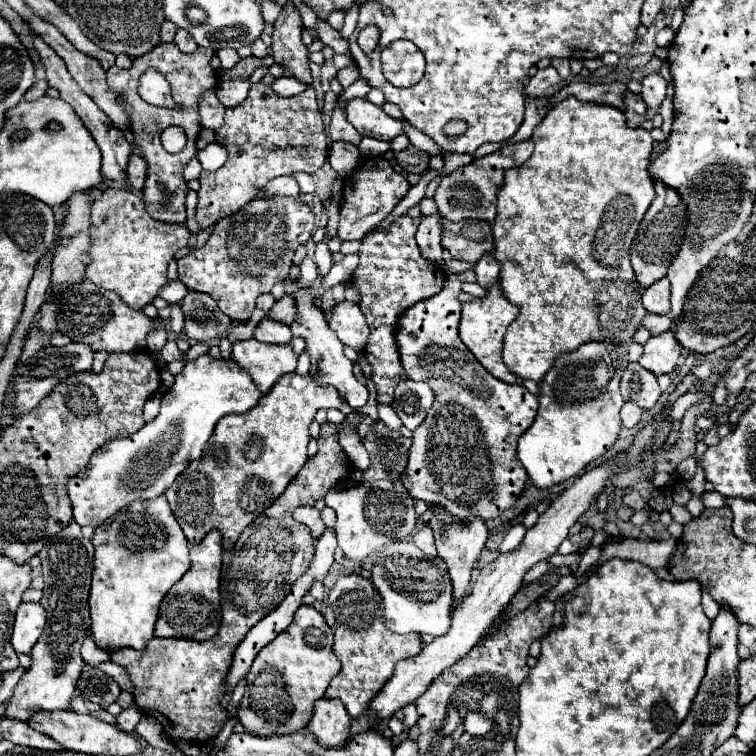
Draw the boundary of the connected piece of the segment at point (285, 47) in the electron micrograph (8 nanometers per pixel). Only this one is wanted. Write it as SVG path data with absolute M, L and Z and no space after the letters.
M292 6L282 8L272 32L272 56L274 62L282 66L284 76L292 76L310 86L312 76L308 68L308 50L300 40L300 32L300 14Z

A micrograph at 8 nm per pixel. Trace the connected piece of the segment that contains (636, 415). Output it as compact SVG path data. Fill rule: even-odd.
M626 402L620 410L620 416L622 416L622 424L624 428L634 428L638 422L640 422L640 416L642 416L642 408L632 404L632 402Z

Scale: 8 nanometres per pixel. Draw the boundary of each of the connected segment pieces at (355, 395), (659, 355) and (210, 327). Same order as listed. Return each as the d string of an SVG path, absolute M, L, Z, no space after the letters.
M298 288L294 292L294 300L296 300L296 320L290 324L292 334L304 338L306 342L306 352L310 354L310 376L314 376L314 380L318 384L330 384L334 386L352 408L360 408L366 404L368 400L368 390L364 384L360 384L352 372L354 362L348 360L344 356L344 344L334 336L334 332L330 332L330 326L326 322L326 316L322 312L320 306L316 306L316 298L308 292L308 288Z
M668 330L648 338L648 342L644 344L644 354L640 356L638 362L652 374L660 376L674 372L680 356L682 356L682 346L676 340L674 332Z
M188 292L182 300L182 310L186 312L184 336L194 342L218 342L232 324L232 320L222 314L216 300L202 292Z

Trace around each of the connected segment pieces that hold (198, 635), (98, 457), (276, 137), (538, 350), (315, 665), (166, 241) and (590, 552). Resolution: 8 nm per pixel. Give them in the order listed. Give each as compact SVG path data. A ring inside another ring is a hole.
M210 530L202 542L190 548L190 570L182 580L170 588L160 604L156 622L156 636L160 638L186 638L204 642L210 640L220 626L220 564L222 564L222 534Z
M208 354L188 362L174 384L162 396L160 414L144 424L138 432L118 438L98 448L88 466L80 472L80 480L68 482L74 522L80 526L100 526L132 500L148 500L164 494L176 476L204 452L216 422L226 414L242 414L250 410L262 396L246 372L232 360L212 360Z
M254 84L250 88L250 96L242 104L234 108L226 108L226 118L224 118L224 124L216 130L216 140L228 148L228 160L220 170L200 174L202 186L198 190L198 206L196 206L196 220L200 230L212 228L220 218L238 212L244 204L254 200L258 192L266 186L266 182L272 178L292 174L296 170L314 174L316 170L322 168L328 152L324 122L320 118L314 88L306 88L302 94L292 98L282 98L272 88L264 84Z
M566 98L550 108L546 118L534 128L532 140L534 140L532 156L522 166L506 172L504 186L498 192L498 216L492 222L492 230L494 230L494 256L502 266L500 268L500 284L504 288L504 296L520 310L520 314L516 316L516 320L510 324L510 328L504 334L502 358L504 358L506 368L512 374L516 374L522 380L534 380L536 384L540 384L540 380L544 380L544 374L552 368L552 362L560 354L572 352L580 344L600 342L600 340L612 342L612 344L632 344L634 334L640 328L642 318L648 312L642 306L644 288L638 284L636 274L630 264L630 246L632 246L634 234L636 234L648 206L656 198L656 192L654 192L652 178L648 174L648 162L650 162L650 152L652 152L654 140L650 138L650 132L644 128L628 128L626 118L622 116L622 110L618 110L614 106L584 104L576 98Z
M300 606L292 624L258 652L240 702L240 724L248 734L258 736L292 734L306 728L314 702L324 696L324 690L338 672L340 662L332 652L330 626L314 606Z
M106 188L92 204L92 262L88 266L88 280L100 288L116 292L130 308L142 310L166 286L166 268L174 254L186 246L186 224L168 224L148 216L144 202L126 188Z
M588 548L588 550L584 552L584 556L582 556L582 562L580 562L578 570L580 570L580 572L584 572L586 568L594 566L594 564L596 564L596 560L598 560L598 556L600 556L600 548Z

